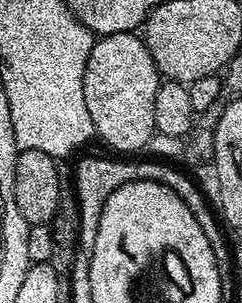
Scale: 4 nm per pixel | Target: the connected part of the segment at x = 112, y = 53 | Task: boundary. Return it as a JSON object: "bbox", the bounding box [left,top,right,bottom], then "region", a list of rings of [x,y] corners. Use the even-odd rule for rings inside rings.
{"bbox":[84,32,160,154],"region":[[[121,32],[111,36],[99,36],[95,39],[92,50],[88,54],[88,62],[84,66],[84,103],[88,106],[88,114],[92,114],[92,122],[97,139],[103,140],[110,149],[118,154],[134,154],[155,135],[154,111],[156,110],[156,90],[160,83],[160,73],[152,54],[148,50],[145,39],[134,32]]]}

